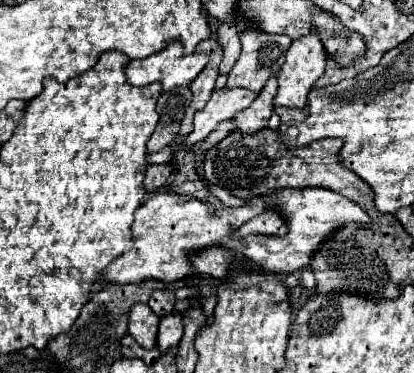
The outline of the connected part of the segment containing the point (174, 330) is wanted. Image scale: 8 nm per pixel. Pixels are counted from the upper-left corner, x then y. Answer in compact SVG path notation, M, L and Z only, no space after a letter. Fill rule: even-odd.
M168 314L160 318L158 330L158 348L166 352L168 348L176 346L182 338L182 314Z

